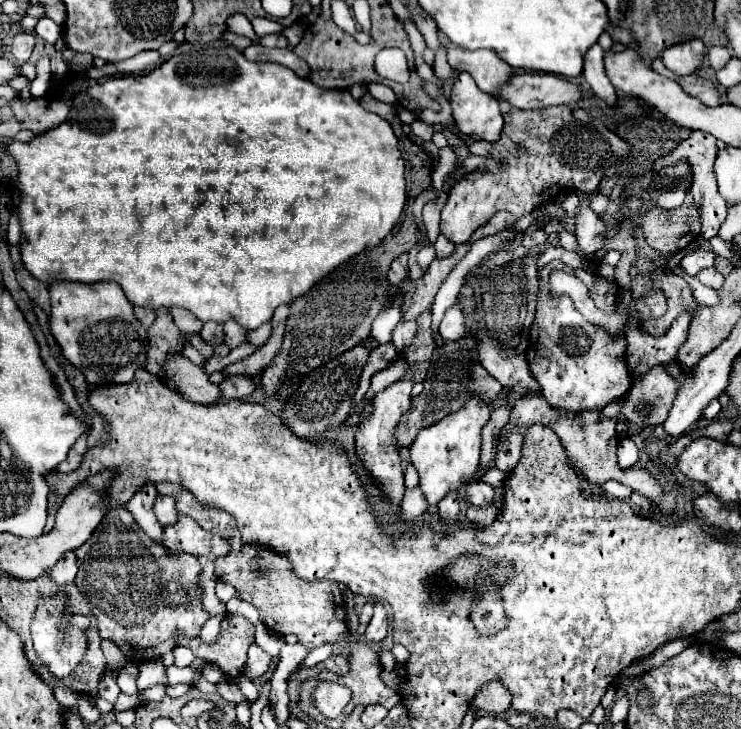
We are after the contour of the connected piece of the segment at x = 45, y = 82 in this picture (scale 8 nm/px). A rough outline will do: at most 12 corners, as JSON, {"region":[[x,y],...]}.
{"region":[[42,57],[36,65],[38,77],[30,93],[42,99],[50,89],[50,59]]}

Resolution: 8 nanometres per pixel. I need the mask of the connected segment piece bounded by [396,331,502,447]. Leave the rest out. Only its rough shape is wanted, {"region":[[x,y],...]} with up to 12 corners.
{"region":[[474,331],[434,349],[424,391],[412,397],[396,439],[460,411],[502,385],[478,361]]}

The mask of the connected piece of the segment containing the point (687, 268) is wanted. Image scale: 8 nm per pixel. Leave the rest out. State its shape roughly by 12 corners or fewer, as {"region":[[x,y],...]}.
{"region":[[712,251],[686,255],[680,269],[686,275],[698,275],[700,269],[714,265]]}

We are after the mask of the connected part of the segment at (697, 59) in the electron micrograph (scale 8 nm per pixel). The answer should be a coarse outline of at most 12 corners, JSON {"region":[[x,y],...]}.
{"region":[[700,39],[666,47],[664,65],[676,75],[692,75],[702,65]]}

